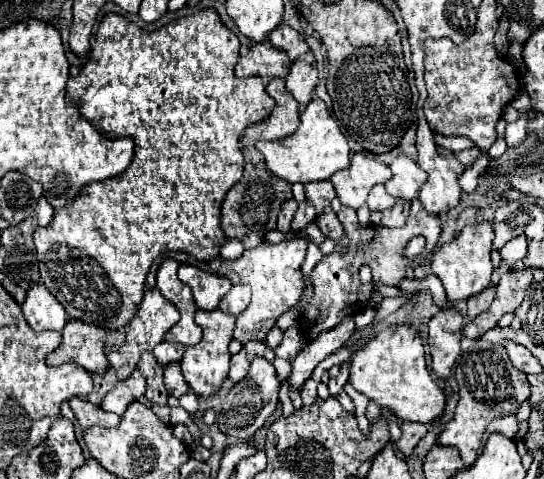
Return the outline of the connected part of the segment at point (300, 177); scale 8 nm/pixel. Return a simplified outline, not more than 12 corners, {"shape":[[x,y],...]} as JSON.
{"shape":[[314,98],[294,134],[264,142],[268,170],[286,182],[328,180],[350,148]]}

